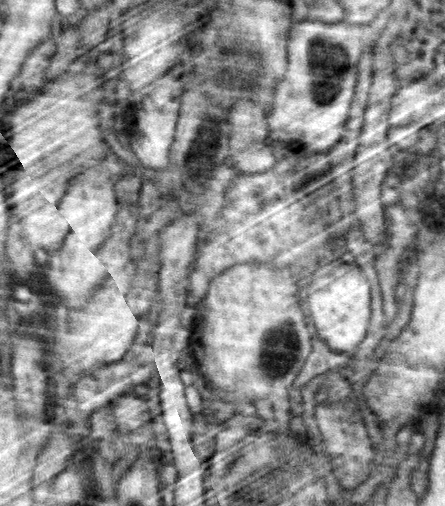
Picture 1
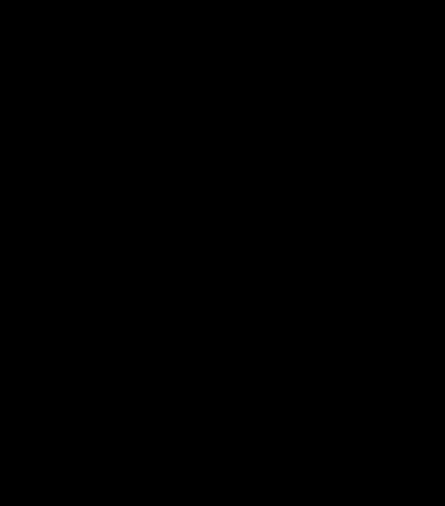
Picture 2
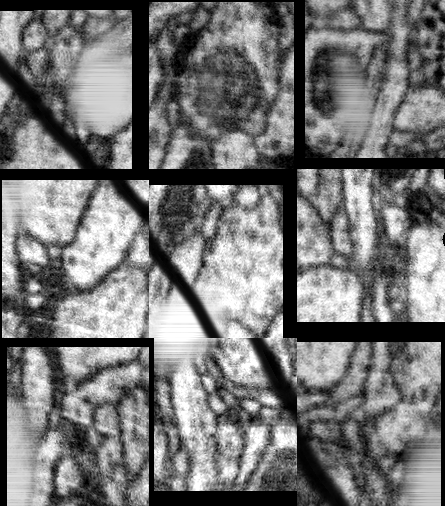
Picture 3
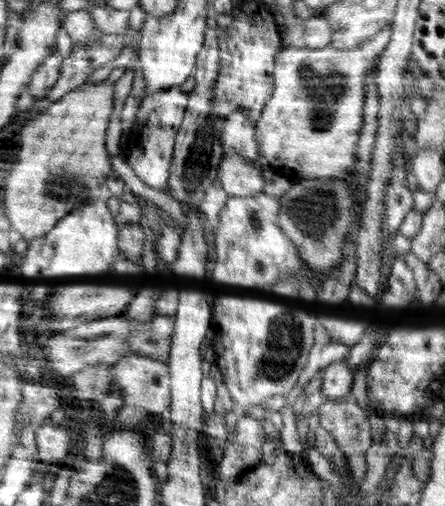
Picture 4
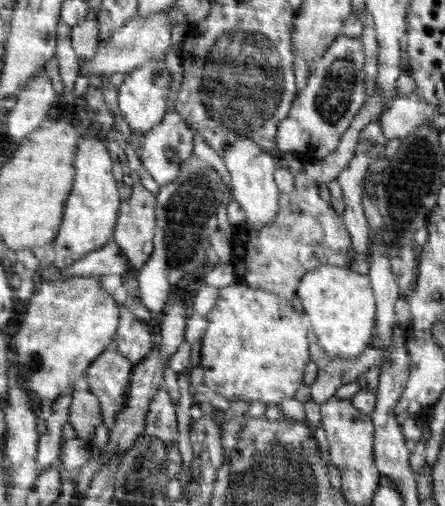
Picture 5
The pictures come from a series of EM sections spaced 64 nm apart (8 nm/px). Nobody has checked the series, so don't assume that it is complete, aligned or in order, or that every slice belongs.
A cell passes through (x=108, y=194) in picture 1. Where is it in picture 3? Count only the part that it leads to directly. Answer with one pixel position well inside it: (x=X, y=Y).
(x=116, y=217)

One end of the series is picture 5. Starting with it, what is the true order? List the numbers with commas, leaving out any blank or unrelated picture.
5, 3, 1, 4

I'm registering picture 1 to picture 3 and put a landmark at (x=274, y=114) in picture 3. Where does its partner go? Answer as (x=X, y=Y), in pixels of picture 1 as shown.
(x=283, y=95)

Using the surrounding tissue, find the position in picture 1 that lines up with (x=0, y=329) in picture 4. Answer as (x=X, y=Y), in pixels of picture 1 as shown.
(x=27, y=366)

